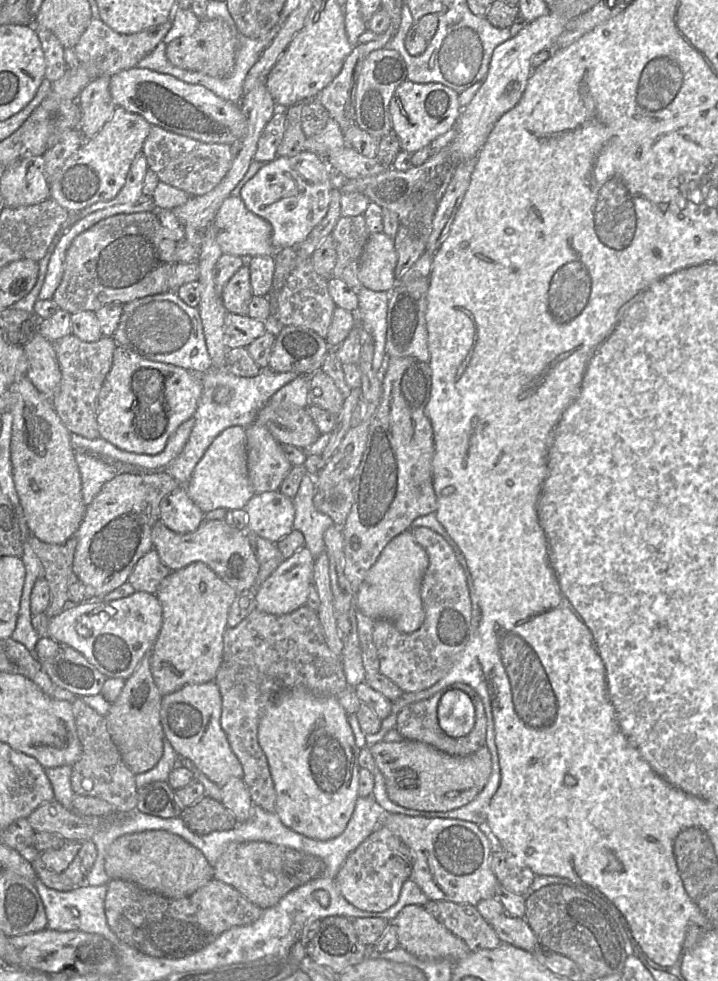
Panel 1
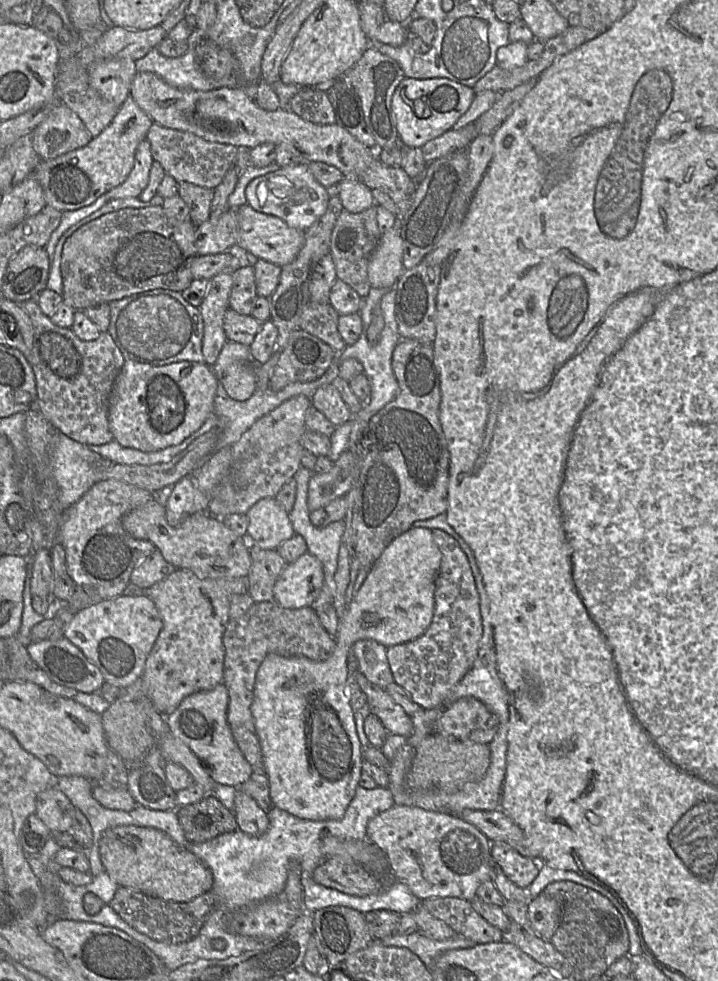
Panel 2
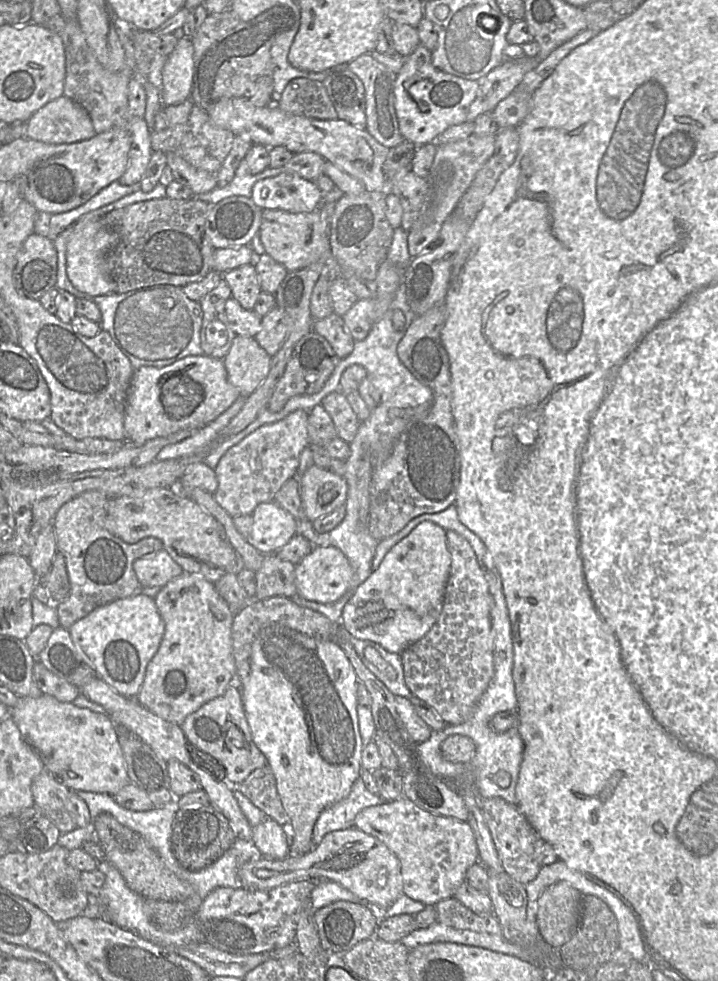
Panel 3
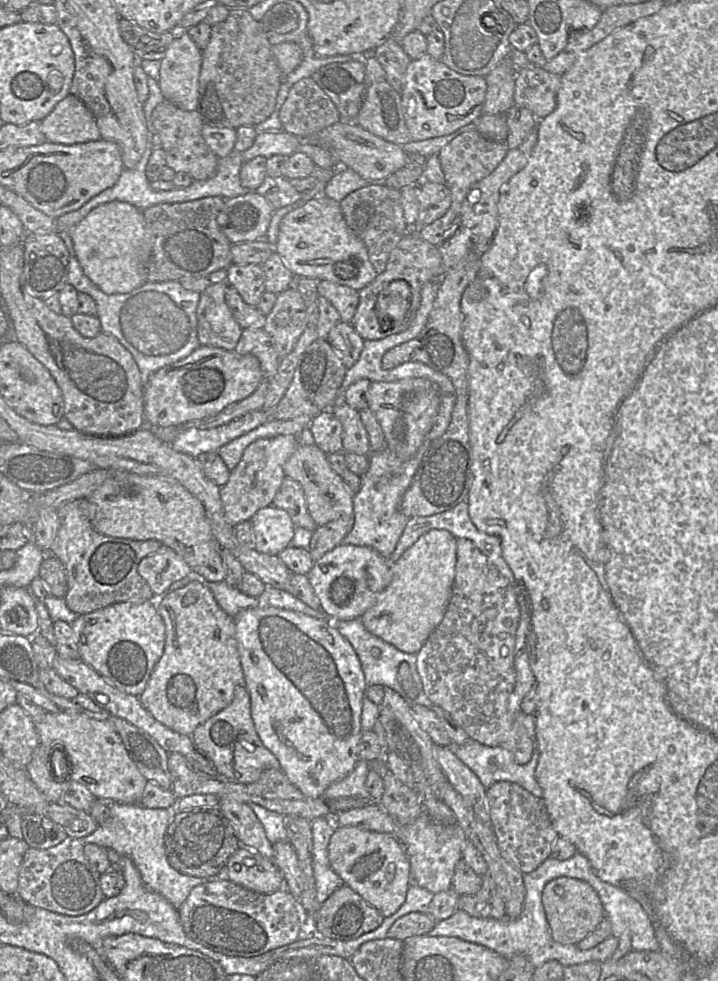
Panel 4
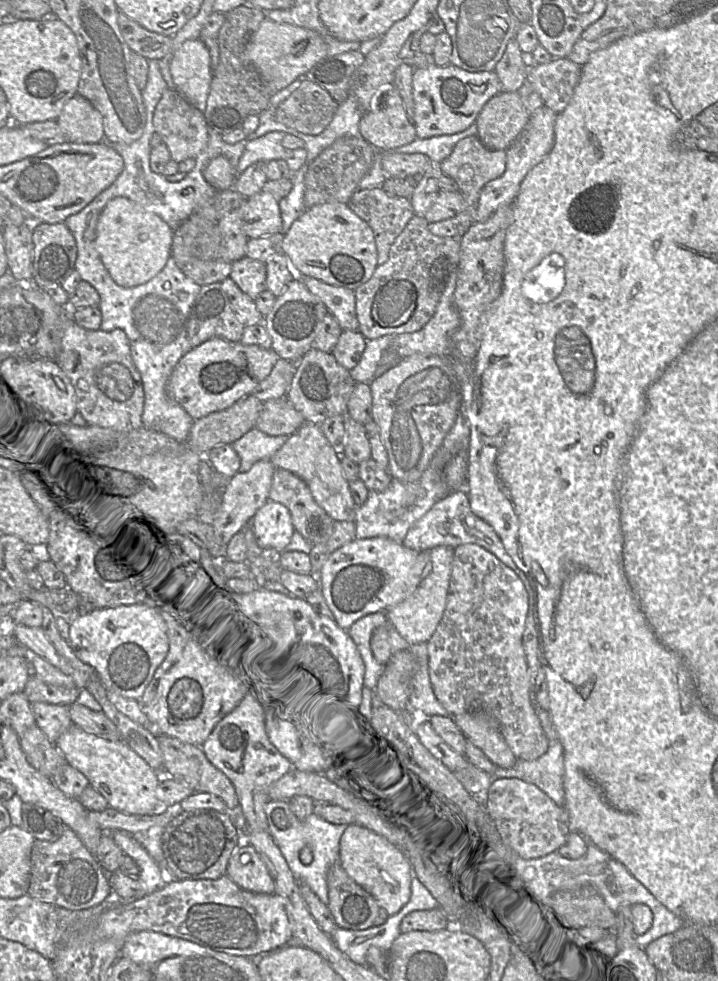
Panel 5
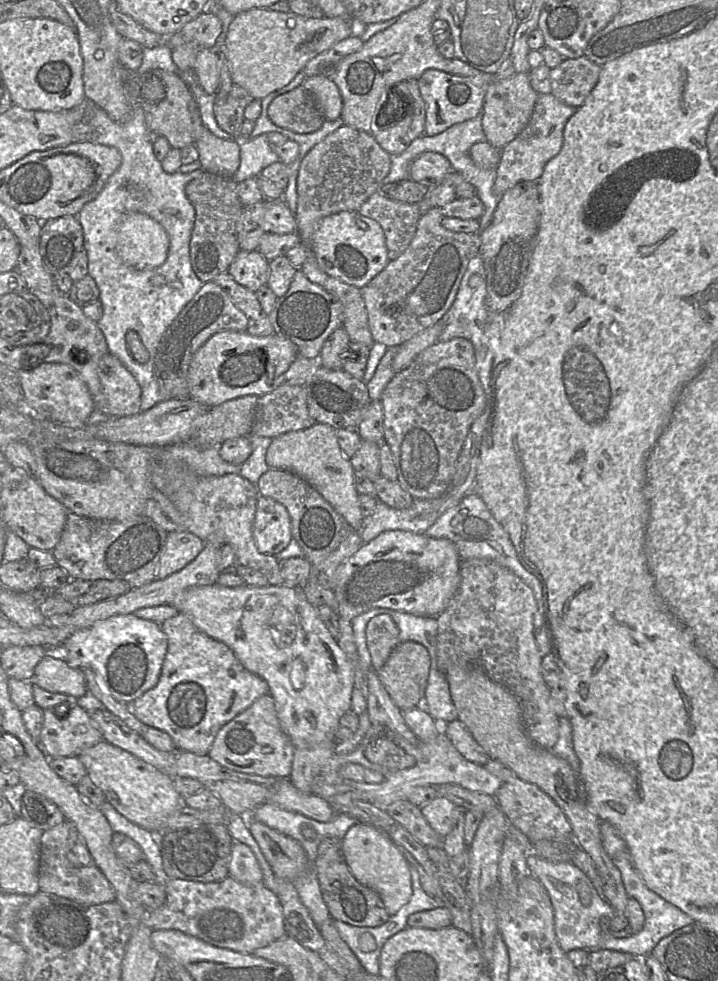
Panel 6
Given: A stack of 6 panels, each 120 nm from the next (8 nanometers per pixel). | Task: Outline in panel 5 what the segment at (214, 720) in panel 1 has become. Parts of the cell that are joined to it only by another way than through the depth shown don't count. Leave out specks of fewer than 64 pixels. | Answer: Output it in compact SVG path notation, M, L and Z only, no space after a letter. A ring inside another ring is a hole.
M249 690L237 707L213 729L201 748L208 760L233 783L240 801L238 811L252 830L268 831L264 806L269 787L292 769L292 763L270 742L263 716L260 690Z

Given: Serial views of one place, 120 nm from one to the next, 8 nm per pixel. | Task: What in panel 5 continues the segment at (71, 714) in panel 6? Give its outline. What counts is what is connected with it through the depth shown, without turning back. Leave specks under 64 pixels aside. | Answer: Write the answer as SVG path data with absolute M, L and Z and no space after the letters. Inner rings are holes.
M34 702L31 704L31 709L37 726L53 745L74 725L69 713L69 705Z

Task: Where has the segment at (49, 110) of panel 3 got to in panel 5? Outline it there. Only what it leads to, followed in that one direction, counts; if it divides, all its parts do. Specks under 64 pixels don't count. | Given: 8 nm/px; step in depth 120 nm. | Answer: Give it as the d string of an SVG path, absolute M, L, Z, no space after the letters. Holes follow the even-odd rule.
M75 94L56 118L67 142L100 143L104 141L102 116L83 96Z

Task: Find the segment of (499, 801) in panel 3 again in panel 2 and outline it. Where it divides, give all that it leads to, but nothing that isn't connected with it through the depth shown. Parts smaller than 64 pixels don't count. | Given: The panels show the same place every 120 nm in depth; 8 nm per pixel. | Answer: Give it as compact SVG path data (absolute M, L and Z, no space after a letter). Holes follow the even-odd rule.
M491 841L491 856L506 877L520 888L527 888L537 877L540 863L521 855L517 850L502 841Z

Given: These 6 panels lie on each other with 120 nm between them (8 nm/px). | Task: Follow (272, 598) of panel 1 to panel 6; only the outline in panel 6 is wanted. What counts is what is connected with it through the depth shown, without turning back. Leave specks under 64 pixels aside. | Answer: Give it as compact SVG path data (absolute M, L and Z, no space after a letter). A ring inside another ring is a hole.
M385 531L363 545L337 569L333 592L338 601L338 644L354 668L354 686L367 698L367 678L362 671L353 634L355 617L375 608L415 616L436 617L449 604L460 584L461 558L453 542L408 531Z

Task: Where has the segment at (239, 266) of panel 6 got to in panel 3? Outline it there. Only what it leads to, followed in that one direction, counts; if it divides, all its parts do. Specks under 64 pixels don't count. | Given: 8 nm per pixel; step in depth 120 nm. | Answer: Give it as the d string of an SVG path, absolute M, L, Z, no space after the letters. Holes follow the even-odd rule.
M254 263L242 265L222 274L231 289L232 297L246 310L254 310L260 288Z

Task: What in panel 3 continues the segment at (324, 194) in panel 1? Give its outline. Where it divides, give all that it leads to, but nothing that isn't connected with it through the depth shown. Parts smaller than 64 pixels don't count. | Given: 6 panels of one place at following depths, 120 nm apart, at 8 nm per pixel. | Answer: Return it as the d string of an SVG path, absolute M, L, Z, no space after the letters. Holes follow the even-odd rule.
M281 172L257 181L251 198L262 209L302 213L315 211L321 206L322 191L313 181L295 173Z

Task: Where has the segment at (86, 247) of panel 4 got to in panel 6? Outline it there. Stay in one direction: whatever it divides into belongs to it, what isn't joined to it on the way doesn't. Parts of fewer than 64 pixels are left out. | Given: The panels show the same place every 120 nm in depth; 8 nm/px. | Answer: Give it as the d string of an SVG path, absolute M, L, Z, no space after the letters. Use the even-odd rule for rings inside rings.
M140 212L122 215L116 252L125 265L137 270L157 268L165 262L168 250L169 237L160 223Z

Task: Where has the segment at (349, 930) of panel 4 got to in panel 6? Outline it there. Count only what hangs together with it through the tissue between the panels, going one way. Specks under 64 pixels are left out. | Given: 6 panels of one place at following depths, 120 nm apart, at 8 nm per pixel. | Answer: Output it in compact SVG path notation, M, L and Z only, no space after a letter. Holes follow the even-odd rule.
M336 837L324 838L318 846L312 867L332 919L357 927L378 927L388 921L390 915L377 892L358 882L349 870L342 852L341 840Z

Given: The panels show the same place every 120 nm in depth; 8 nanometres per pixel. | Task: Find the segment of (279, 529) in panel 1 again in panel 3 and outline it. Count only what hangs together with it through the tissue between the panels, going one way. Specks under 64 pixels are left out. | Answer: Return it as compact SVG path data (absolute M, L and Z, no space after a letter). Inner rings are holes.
M275 501L256 506L248 540L261 553L276 553L297 534L297 519Z

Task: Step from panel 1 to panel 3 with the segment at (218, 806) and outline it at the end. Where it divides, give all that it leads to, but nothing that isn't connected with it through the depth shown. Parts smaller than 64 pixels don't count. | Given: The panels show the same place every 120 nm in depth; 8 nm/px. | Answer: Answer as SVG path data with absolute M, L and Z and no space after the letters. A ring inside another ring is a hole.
M212 803L201 806L179 808L173 822L171 849L184 868L201 870L219 859L237 839L229 819Z

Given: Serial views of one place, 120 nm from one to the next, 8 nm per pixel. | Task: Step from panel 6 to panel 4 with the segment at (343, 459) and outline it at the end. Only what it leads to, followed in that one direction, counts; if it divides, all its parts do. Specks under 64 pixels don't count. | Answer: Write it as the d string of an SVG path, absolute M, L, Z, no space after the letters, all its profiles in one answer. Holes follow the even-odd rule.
M315 444L298 445L283 467L285 477L298 482L303 489L307 509L317 526L353 515L353 495L329 465L327 454Z

